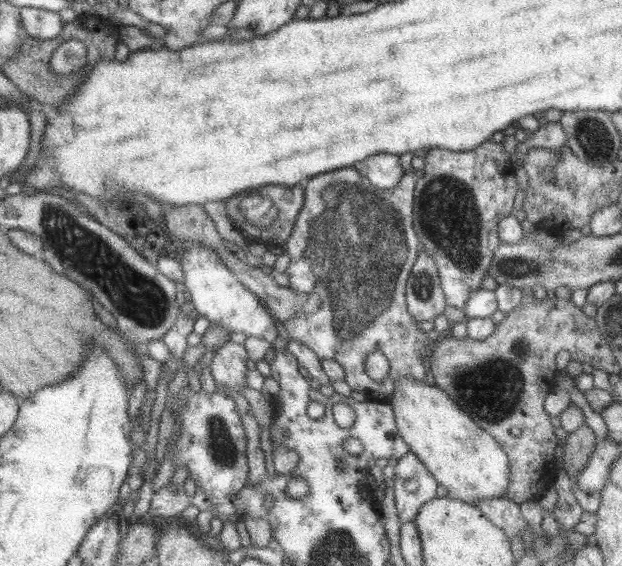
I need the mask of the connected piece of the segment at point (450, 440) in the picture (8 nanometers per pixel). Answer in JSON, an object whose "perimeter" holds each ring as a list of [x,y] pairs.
{"perimeter":[[[399,378],[394,381],[389,404],[401,439],[448,491],[448,497],[473,505],[477,500],[503,497],[509,473],[505,452],[445,390],[426,381]]]}

